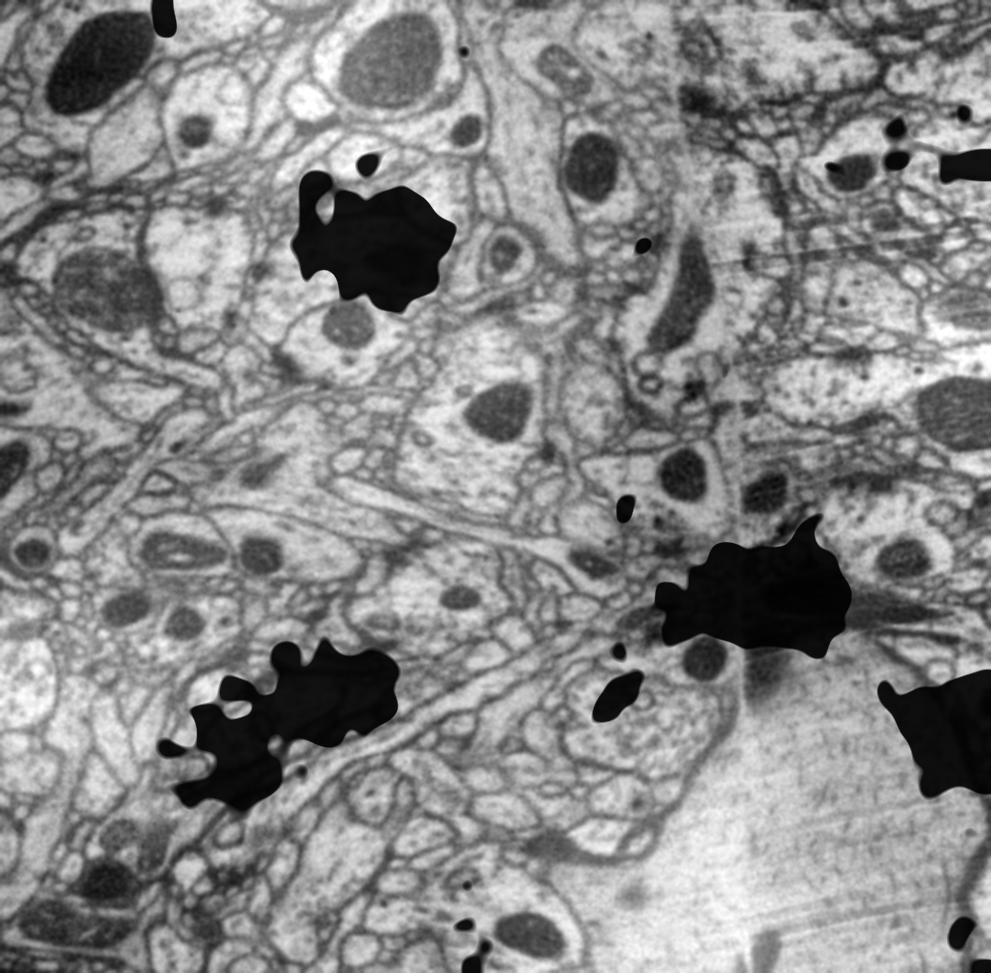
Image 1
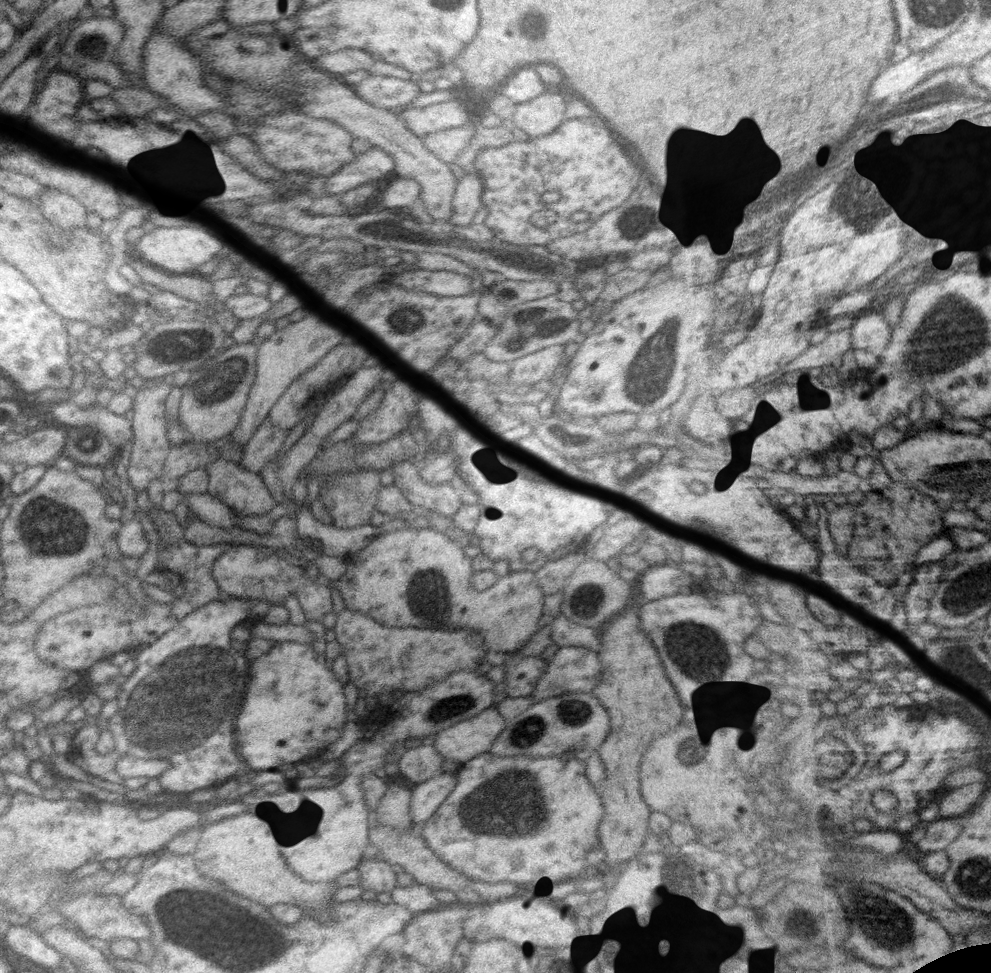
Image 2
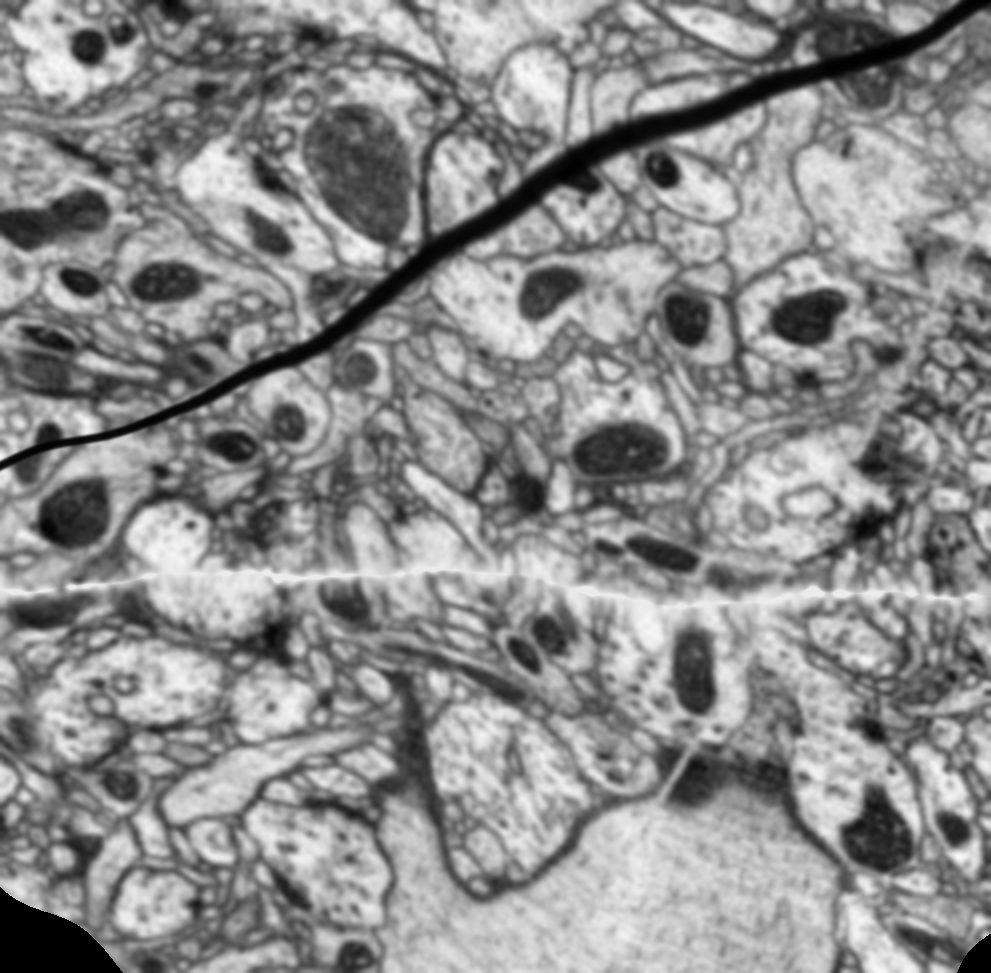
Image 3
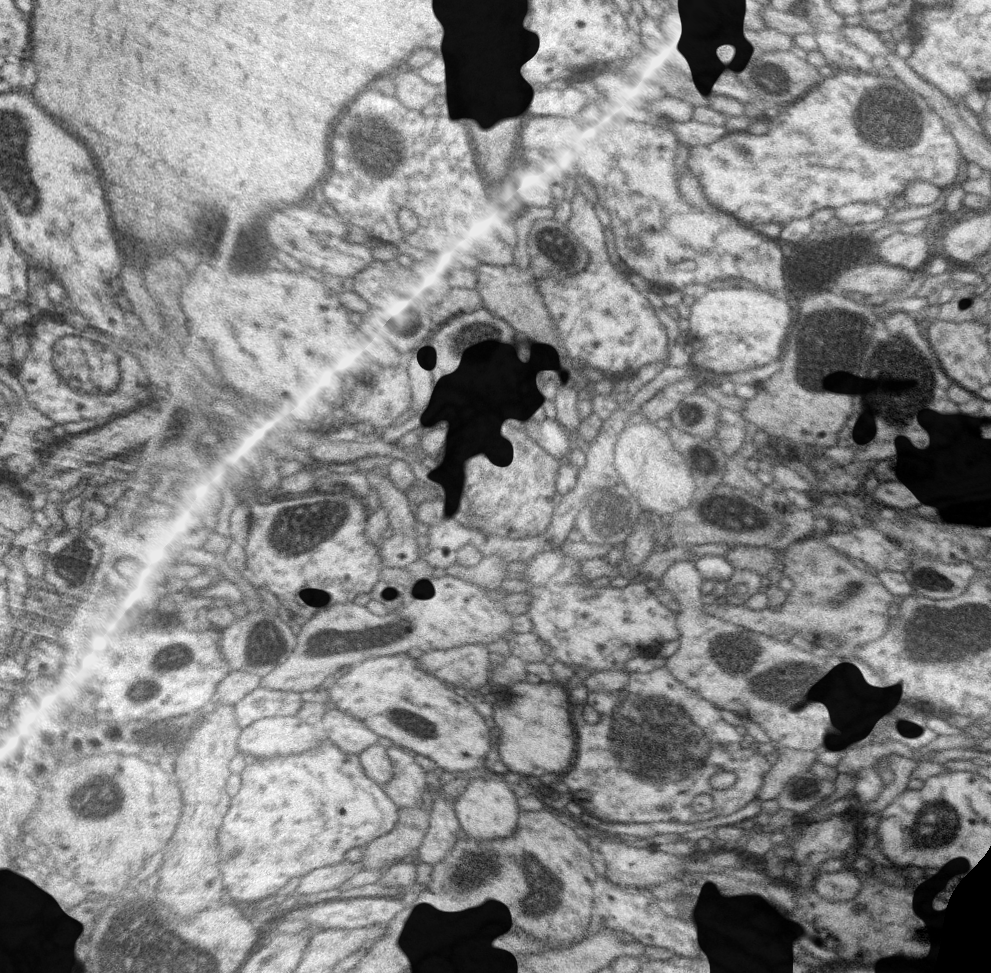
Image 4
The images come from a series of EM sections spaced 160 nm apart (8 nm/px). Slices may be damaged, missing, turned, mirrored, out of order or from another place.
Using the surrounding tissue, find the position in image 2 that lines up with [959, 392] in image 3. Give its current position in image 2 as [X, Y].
[862, 655]

